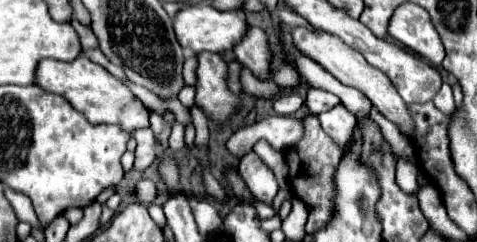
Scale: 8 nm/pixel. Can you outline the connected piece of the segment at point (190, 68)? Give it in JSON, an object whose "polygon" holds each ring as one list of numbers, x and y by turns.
{"polygon":[[190,56,184,62,184,82,186,84,194,84,196,82,196,56]]}

